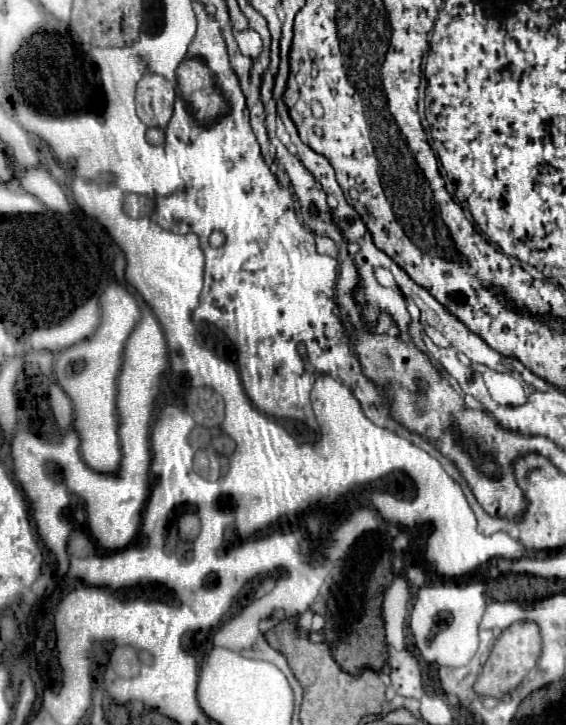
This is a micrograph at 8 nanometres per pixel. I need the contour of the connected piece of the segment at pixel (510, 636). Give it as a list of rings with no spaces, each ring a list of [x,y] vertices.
[[[524,621],[524,623],[514,623],[508,629],[504,629],[502,635],[498,637],[498,641],[496,641],[476,685],[474,685],[476,695],[500,699],[500,697],[512,693],[522,683],[522,679],[528,675],[528,671],[536,667],[538,657],[540,657],[540,647],[542,647],[540,629],[538,629],[536,623]]]

